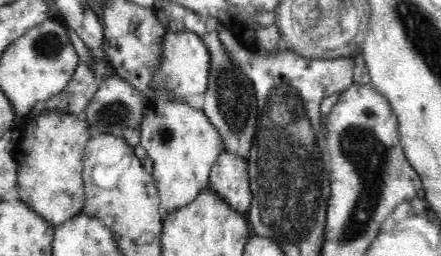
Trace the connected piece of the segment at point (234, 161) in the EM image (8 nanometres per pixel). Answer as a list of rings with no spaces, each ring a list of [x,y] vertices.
[[[223,150],[209,174],[206,187],[219,194],[236,214],[246,214],[252,200],[246,157]]]

